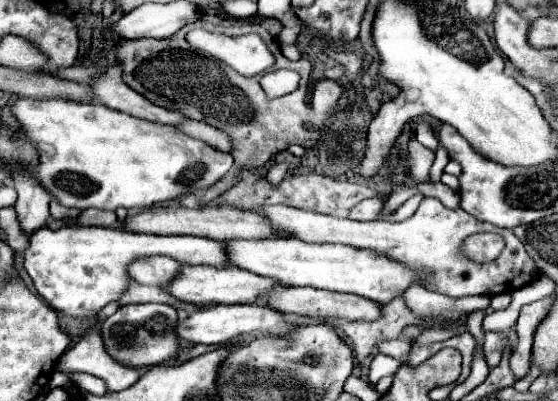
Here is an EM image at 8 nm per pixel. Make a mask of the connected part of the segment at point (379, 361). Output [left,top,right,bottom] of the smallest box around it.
[368,354,402,385]

